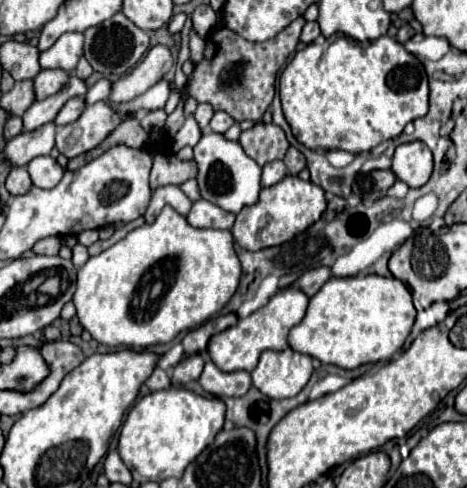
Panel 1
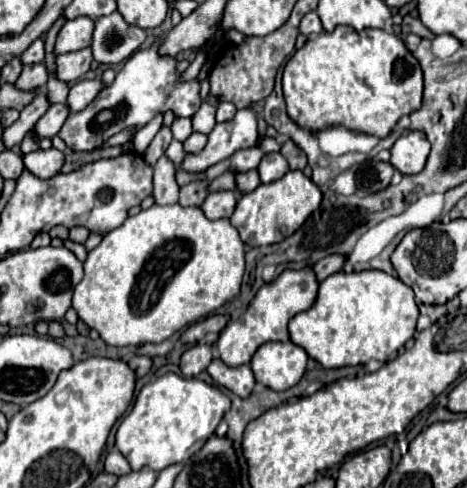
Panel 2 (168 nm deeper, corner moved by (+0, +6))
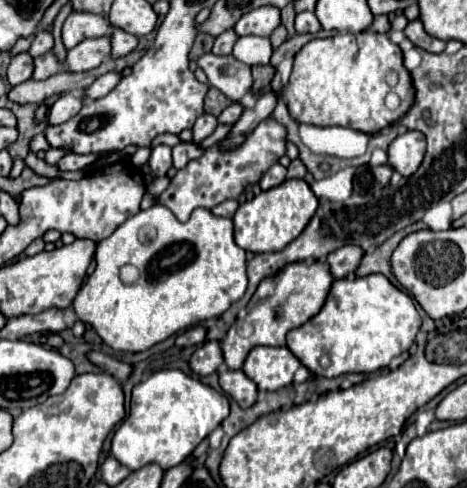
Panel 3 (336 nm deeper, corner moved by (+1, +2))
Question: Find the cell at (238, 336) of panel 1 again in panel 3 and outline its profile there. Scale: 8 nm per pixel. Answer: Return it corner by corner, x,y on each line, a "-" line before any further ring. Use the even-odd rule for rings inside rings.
316,261
312,265
292,263
286,265
282,271
278,271
276,275
264,279
246,307
244,321
252,325
252,333
248,337
242,337
238,333
238,325
230,327
226,339
222,341
224,363
230,369
242,369
250,349
258,345
284,345
284,337
290,329
304,325
310,317
314,317
322,309
332,281
334,279
328,273
328,265
324,261

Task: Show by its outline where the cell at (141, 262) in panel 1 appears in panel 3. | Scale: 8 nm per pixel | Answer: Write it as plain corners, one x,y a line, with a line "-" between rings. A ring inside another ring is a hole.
156,203
146,211
138,211
108,239
100,241
94,257
96,269
78,291
74,309
78,319
92,325
100,339
114,351
146,351
170,335
188,329
190,325
218,317
244,295
248,285
246,251
234,243
232,219
216,217
208,209
194,209
190,219
180,223
168,207
-
124,265
134,265
140,271
140,277
132,285
126,285
120,279
120,269

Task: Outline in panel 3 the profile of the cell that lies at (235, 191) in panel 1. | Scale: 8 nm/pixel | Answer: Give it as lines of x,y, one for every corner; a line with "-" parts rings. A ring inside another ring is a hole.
180,141
178,145
174,145
174,147
172,147
174,167
176,167
176,169
182,169
186,163
190,163
190,161
198,159
202,153
204,153
204,149
202,149
198,143
194,143
194,141
184,143
184,141

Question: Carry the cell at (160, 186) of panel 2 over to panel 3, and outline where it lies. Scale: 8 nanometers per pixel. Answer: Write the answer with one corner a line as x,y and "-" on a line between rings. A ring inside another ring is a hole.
156,145
150,155
150,169
154,177
164,177
166,171
172,167
172,151
168,145

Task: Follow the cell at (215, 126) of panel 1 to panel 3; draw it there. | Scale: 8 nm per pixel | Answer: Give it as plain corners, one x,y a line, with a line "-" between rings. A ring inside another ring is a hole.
232,103
230,107
226,107
220,115
218,115
218,123
224,123
224,125
234,125
238,121
242,113
242,105
240,103

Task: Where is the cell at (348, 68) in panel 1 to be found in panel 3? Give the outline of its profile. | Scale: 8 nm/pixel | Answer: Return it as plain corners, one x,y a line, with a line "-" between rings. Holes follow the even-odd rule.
374,31
338,33
326,39
312,39
296,53
290,81
284,87
290,115
298,123
318,127
342,125
368,135
374,135
402,119
414,105
414,93
412,75
404,67
400,47
386,35
-
392,71
398,75
398,83
394,87
386,83
386,77
-
390,91
400,97
400,105
394,111
384,103

